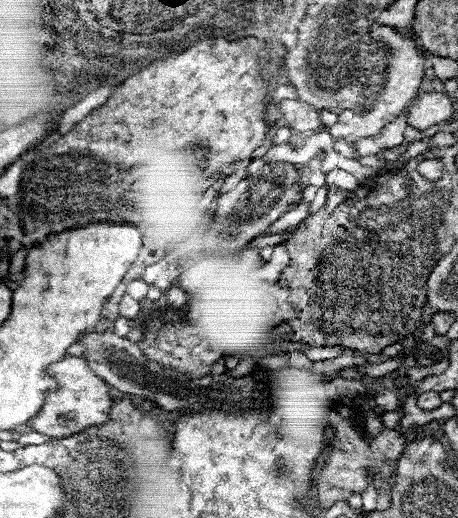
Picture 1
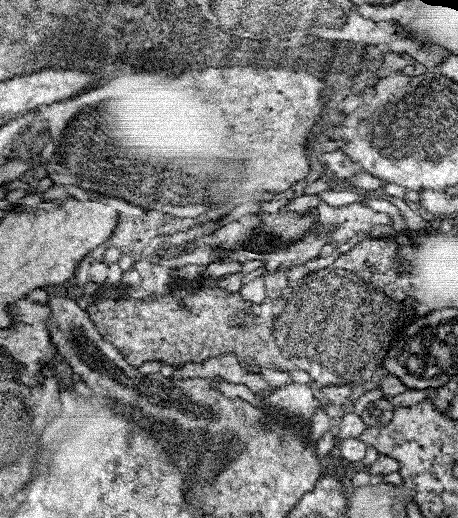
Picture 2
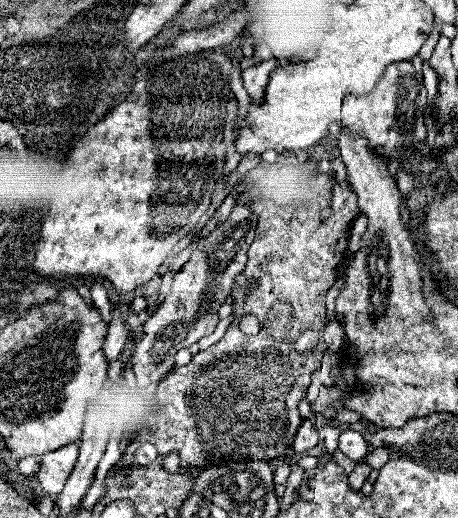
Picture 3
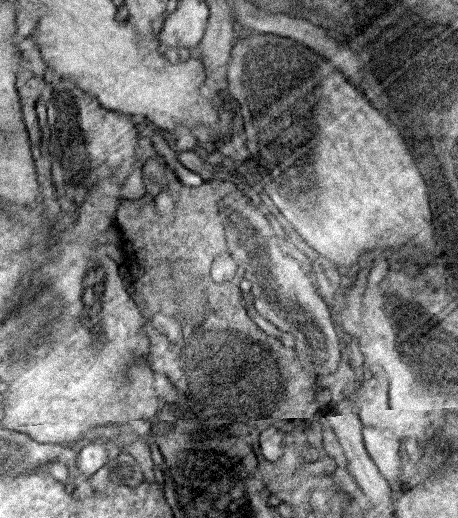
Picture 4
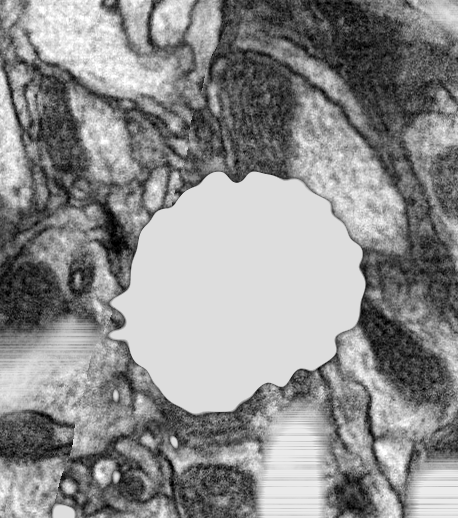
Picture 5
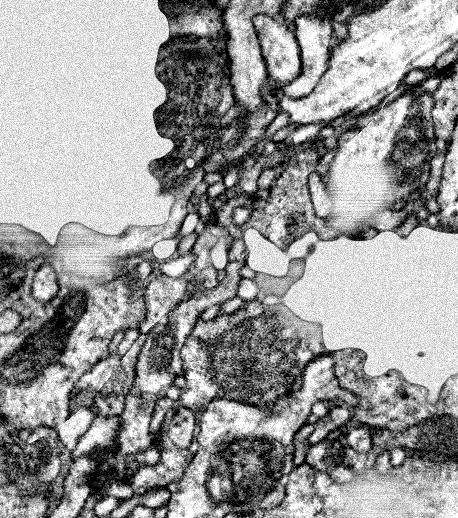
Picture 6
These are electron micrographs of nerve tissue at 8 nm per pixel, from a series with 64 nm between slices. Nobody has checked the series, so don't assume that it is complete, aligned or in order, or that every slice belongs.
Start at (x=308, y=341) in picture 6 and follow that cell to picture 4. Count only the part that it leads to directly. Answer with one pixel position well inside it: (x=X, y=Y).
(x=232, y=379)

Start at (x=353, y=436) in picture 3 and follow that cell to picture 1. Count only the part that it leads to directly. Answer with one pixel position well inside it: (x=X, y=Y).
(x=427, y=401)

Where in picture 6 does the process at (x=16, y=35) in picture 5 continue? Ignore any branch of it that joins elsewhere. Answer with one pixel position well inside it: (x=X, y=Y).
(x=443, y=64)

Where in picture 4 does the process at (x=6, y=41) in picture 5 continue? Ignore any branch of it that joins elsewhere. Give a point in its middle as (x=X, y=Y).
(x=23, y=76)

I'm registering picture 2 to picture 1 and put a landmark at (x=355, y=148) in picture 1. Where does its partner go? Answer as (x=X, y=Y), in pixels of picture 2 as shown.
(x=411, y=195)

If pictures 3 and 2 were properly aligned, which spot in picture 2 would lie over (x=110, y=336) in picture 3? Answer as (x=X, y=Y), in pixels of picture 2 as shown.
(x=345, y=176)

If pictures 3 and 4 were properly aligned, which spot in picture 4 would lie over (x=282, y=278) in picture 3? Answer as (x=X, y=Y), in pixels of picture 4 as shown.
(x=191, y=263)

